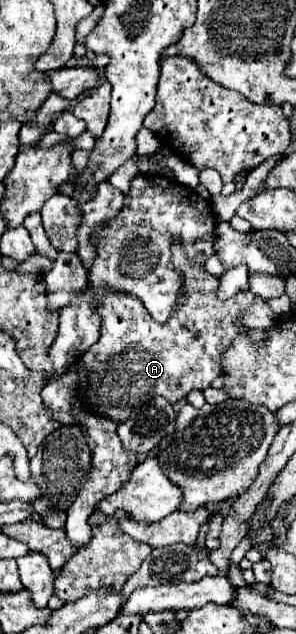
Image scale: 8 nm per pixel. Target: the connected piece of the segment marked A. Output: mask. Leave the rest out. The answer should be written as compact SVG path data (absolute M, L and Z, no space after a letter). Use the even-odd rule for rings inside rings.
M180 242L172 246L172 260L184 274L184 300L166 324L152 322L144 304L128 294L110 294L98 302L102 328L100 340L92 348L104 348L104 352L88 350L82 356L82 364L88 370L84 376L90 382L86 390L88 410L98 416L124 422L136 406L154 396L164 396L174 404L194 388L206 390L212 380L222 374L222 354L236 334L264 338L264 330L246 330L234 324L240 314L250 308L254 300L250 292L230 300L218 300L218 280L210 276L206 268L192 266Z

